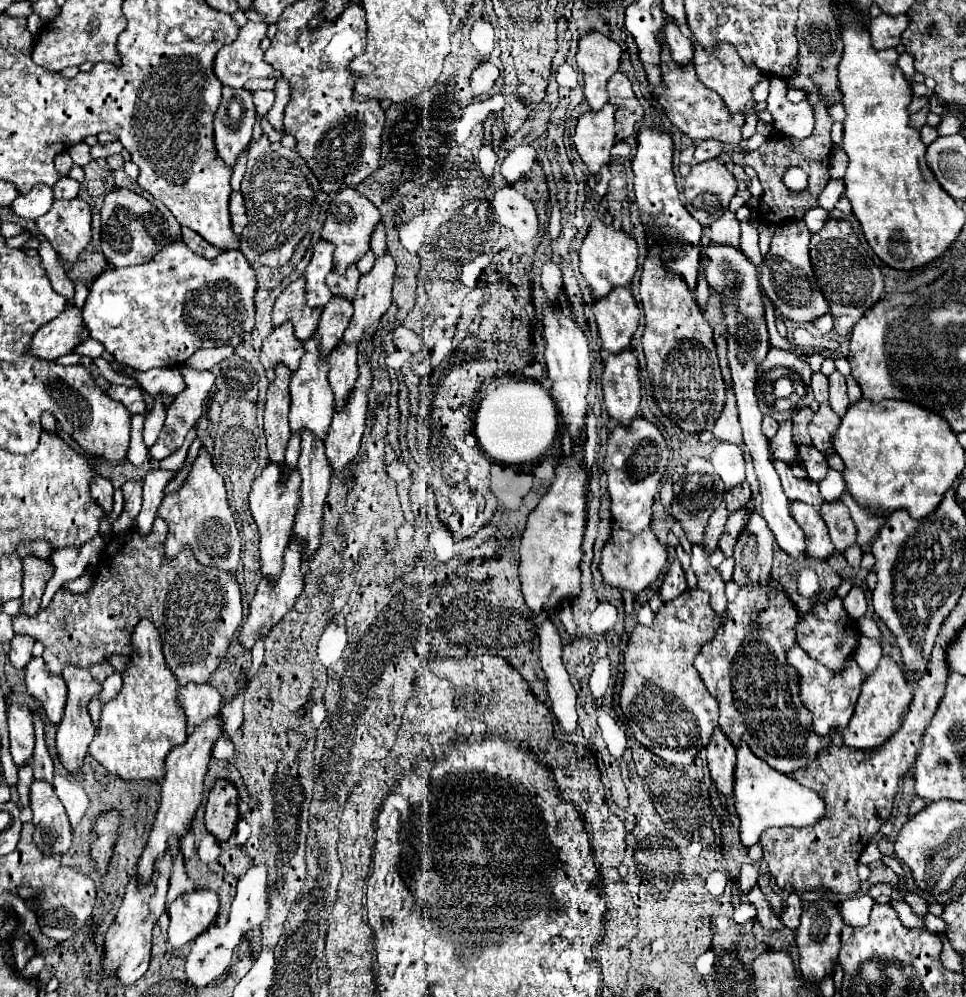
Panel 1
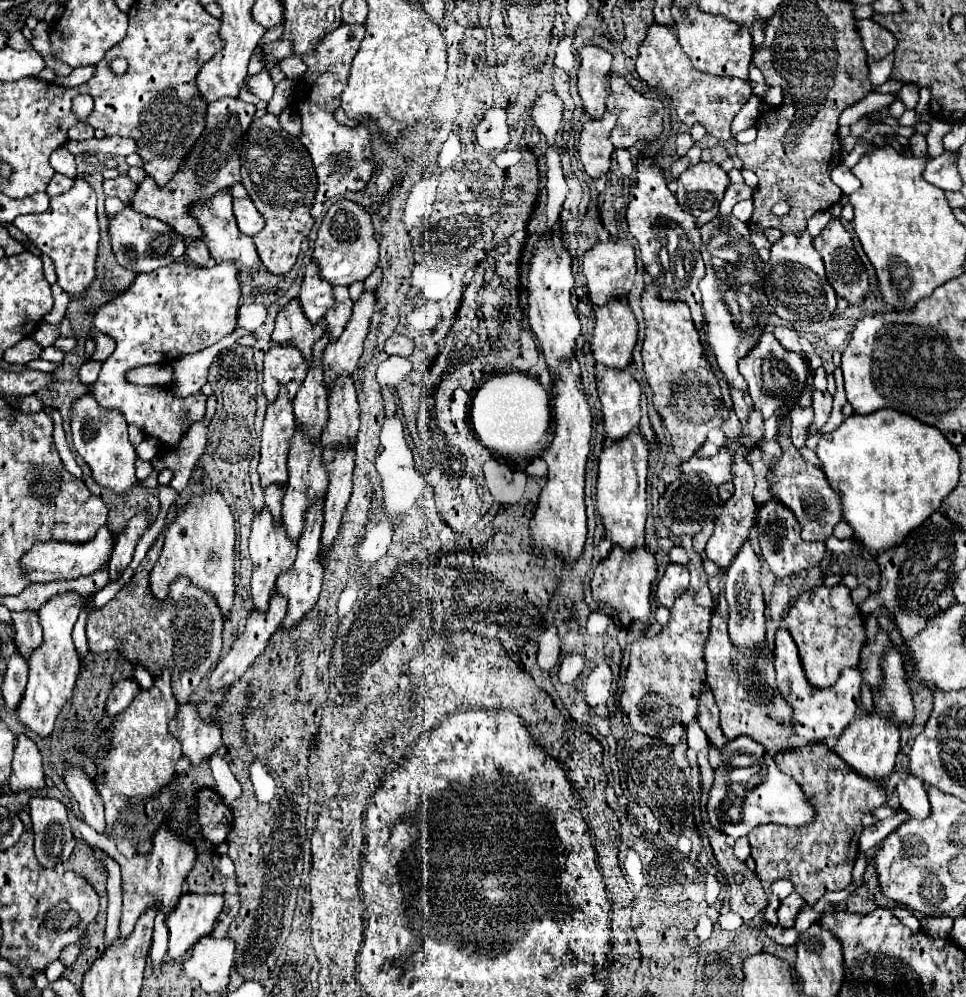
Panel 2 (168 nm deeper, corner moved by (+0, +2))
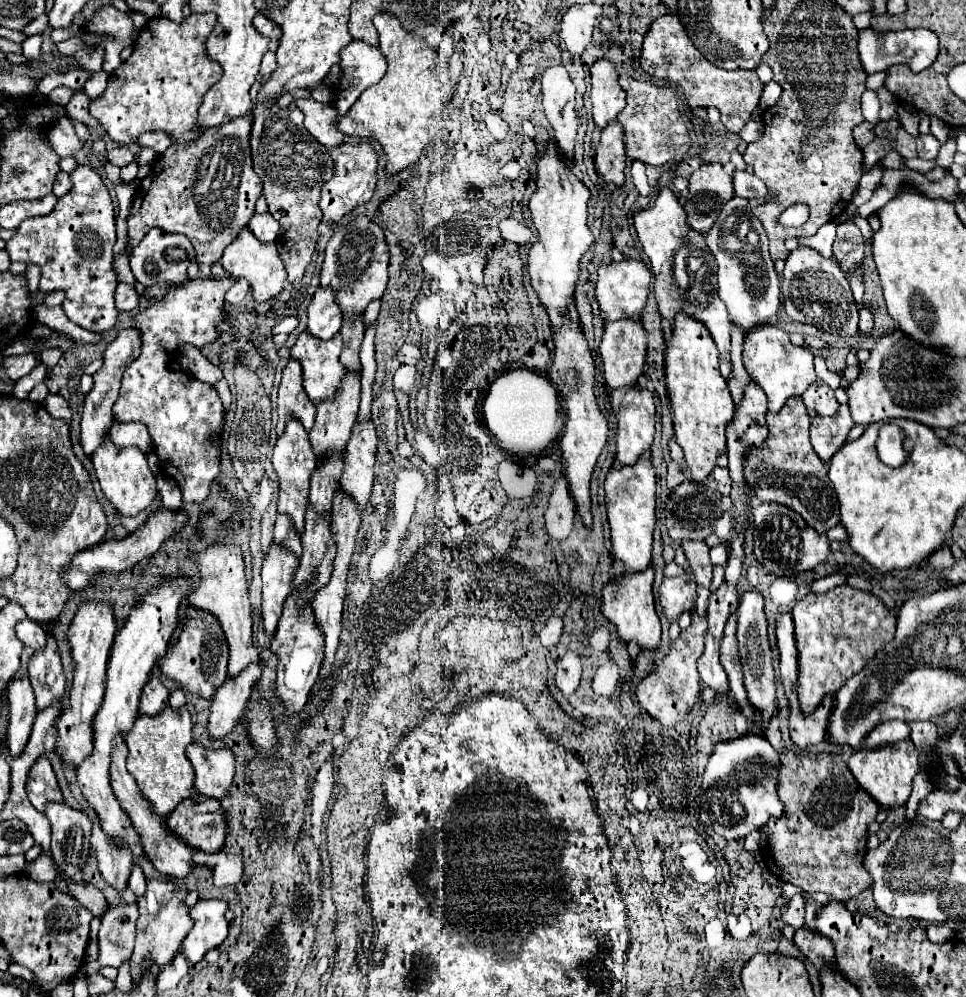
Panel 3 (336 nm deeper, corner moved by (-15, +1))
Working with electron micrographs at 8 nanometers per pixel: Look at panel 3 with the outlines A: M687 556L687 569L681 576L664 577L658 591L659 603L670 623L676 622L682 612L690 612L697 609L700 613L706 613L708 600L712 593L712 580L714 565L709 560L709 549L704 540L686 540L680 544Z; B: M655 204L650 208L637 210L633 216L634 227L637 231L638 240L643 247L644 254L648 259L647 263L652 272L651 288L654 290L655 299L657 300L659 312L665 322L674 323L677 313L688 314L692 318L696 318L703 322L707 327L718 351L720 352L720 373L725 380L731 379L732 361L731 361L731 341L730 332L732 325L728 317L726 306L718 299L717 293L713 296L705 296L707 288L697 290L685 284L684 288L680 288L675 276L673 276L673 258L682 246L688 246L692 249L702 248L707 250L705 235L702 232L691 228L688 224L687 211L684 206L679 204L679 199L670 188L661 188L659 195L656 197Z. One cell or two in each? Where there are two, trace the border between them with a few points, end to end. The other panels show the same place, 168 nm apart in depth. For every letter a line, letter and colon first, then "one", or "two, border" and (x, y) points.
A: two, border (687, 568), (694, 575), (696, 582), (694, 608)
B: one

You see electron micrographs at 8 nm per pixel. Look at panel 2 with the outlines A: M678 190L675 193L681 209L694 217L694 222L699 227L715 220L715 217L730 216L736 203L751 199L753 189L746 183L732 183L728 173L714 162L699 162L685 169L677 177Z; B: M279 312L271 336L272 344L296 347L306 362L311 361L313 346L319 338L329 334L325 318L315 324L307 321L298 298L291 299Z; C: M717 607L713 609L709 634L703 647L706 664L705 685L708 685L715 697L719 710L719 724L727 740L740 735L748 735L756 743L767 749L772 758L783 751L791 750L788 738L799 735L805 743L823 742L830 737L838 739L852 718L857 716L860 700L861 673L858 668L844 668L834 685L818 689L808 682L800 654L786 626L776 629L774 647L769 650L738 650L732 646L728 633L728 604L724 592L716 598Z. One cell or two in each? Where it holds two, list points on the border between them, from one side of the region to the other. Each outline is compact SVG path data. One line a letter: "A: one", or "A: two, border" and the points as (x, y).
A: two, border (731, 182), (725, 188), (723, 196), (719, 201), (718, 212), (720, 214)
B: one
C: two, border (772, 649), (775, 685), (779, 694), (791, 708), (790, 722), (795, 734)

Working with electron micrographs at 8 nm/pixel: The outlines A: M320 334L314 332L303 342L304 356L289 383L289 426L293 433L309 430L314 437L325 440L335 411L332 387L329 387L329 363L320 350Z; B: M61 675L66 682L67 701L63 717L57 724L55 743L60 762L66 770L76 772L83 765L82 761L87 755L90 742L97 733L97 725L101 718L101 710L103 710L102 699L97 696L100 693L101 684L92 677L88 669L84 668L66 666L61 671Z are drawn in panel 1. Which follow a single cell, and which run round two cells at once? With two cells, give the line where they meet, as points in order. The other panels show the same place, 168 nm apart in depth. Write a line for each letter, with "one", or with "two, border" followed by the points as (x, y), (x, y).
A: one
B: two, border (96, 696), (88, 703), (86, 708), (89, 717), (96, 726)

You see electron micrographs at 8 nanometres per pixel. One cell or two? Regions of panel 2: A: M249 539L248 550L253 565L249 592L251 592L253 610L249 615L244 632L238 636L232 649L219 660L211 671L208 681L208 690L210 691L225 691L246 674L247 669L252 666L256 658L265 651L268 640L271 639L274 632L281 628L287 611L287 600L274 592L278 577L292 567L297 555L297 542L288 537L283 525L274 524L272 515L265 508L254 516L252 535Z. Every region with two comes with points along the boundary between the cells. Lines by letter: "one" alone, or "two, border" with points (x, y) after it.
A: two, border (274, 593), (270, 596), (266, 609), (253, 608)

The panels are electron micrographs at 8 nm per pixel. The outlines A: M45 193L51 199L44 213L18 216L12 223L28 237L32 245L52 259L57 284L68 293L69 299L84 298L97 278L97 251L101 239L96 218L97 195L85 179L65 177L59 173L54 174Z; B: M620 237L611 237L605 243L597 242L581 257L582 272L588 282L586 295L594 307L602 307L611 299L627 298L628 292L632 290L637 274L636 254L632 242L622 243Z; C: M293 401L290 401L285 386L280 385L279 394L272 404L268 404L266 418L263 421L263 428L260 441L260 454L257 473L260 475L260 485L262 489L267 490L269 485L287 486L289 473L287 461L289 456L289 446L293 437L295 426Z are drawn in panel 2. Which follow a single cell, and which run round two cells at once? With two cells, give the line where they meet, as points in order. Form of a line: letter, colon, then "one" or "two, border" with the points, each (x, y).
A: two, border (74, 178), (71, 187), (66, 192), (54, 195), (51, 198)
B: one
C: one

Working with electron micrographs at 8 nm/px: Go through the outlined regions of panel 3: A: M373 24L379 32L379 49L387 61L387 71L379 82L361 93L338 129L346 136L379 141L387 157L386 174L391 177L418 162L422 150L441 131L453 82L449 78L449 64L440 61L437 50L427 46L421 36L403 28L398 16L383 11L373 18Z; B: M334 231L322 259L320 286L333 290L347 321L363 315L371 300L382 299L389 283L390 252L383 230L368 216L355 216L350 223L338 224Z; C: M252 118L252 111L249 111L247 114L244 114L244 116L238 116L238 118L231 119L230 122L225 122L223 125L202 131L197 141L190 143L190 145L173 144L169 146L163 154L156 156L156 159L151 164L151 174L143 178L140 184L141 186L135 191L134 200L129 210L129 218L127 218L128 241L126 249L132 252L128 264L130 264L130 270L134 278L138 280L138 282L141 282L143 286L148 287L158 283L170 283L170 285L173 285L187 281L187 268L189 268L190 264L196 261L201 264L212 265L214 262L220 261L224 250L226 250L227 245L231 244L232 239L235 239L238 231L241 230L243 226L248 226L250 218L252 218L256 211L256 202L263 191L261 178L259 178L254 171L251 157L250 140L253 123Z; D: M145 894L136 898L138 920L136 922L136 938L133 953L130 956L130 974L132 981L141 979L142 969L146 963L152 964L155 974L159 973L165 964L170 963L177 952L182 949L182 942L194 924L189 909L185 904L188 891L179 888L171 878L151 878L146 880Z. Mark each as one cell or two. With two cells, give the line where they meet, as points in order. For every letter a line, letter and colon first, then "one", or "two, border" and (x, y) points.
A: one
B: one
C: two, border (130, 250), (154, 226), (158, 226), (167, 231), (182, 233), (192, 243), (196, 260)
D: one

